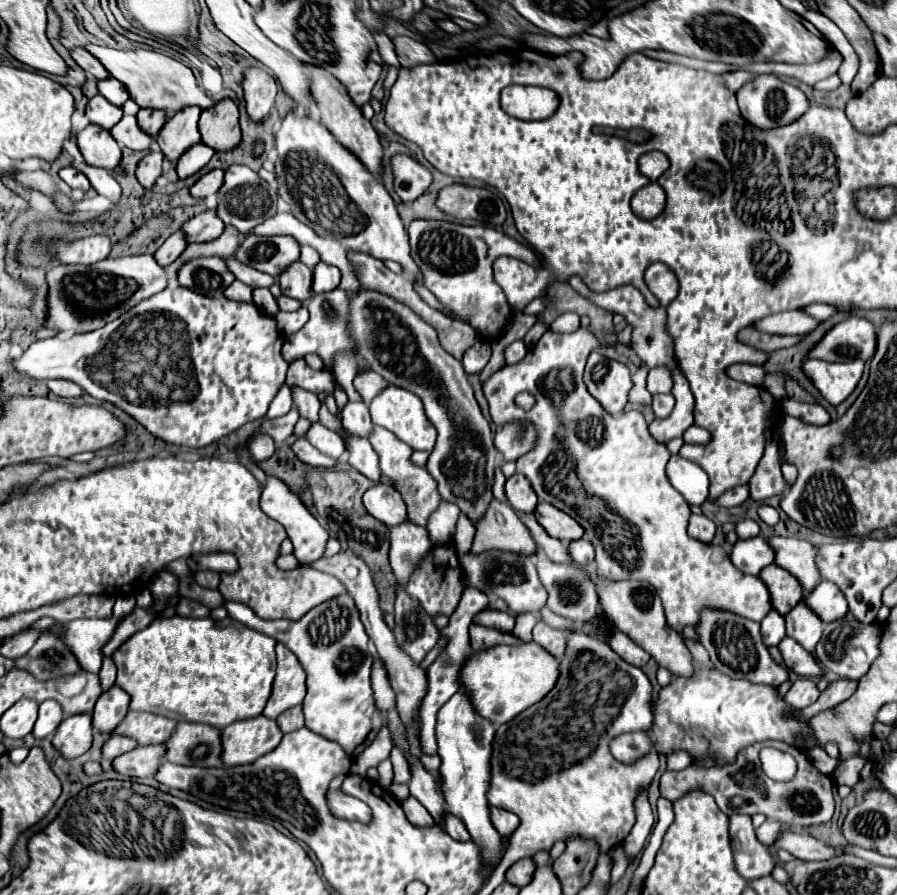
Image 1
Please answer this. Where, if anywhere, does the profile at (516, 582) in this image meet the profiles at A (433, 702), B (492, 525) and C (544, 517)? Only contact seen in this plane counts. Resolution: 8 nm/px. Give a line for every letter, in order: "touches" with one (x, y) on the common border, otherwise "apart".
A: touches (480, 590)
B: touches (503, 550)
C: apart

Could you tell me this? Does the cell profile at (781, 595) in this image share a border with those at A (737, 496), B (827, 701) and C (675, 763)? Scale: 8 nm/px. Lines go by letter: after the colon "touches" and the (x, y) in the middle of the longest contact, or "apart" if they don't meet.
A: apart
B: apart
C: apart

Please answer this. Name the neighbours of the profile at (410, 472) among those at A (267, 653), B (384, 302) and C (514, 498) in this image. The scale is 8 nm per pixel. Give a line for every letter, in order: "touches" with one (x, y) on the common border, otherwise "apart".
A: apart
B: touches (435, 481)
C: apart

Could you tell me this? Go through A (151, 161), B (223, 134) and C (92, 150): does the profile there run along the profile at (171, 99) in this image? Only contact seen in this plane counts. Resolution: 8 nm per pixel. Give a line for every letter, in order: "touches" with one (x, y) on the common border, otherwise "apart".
A: apart
B: touches (209, 106)
C: apart

